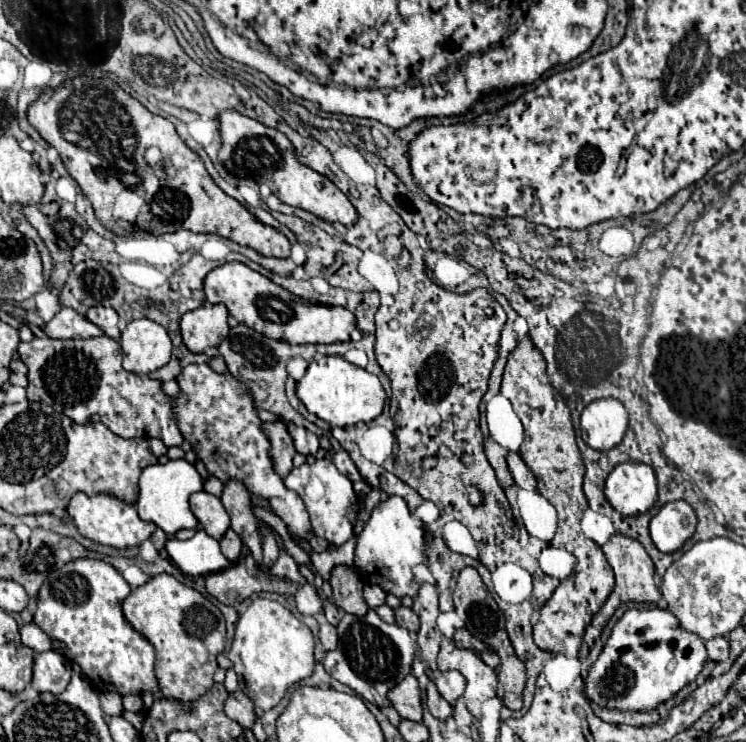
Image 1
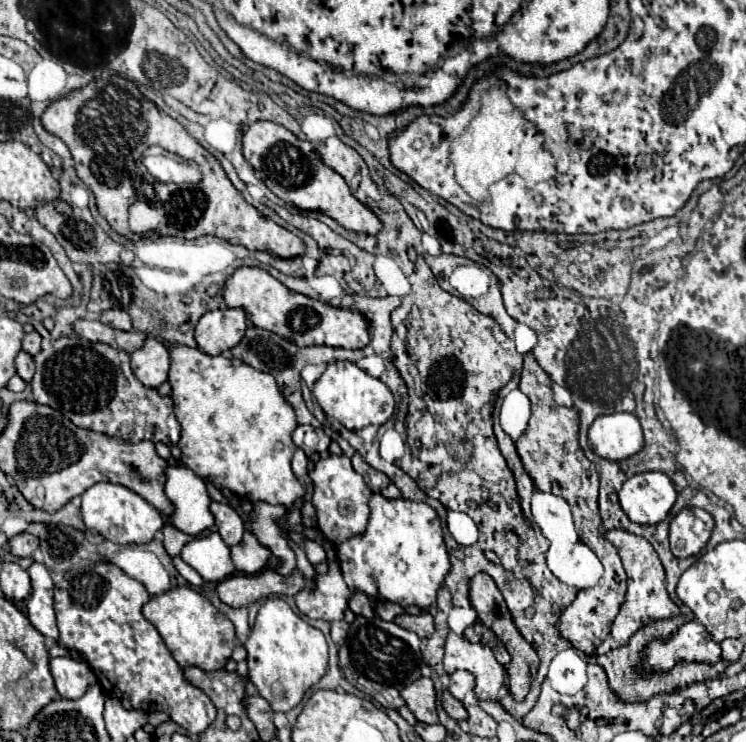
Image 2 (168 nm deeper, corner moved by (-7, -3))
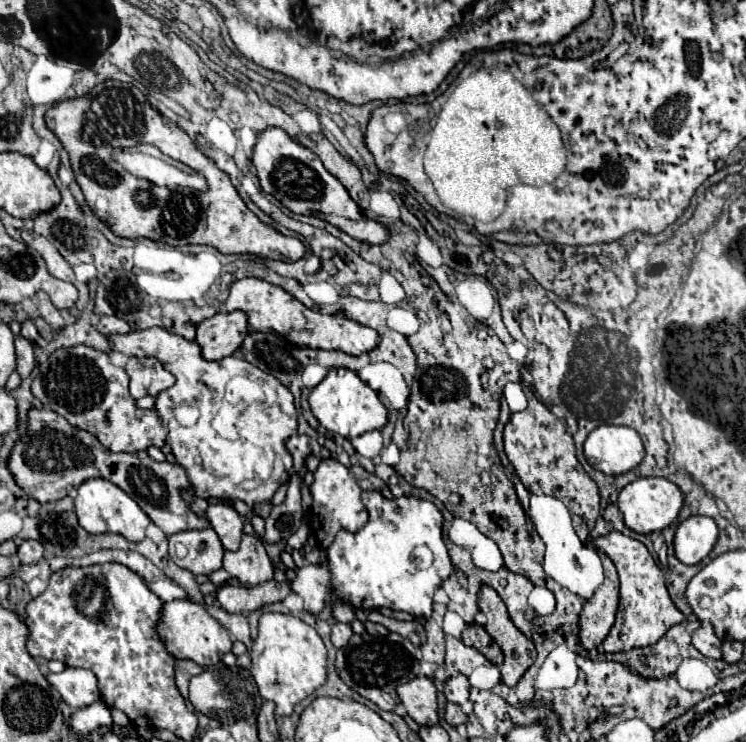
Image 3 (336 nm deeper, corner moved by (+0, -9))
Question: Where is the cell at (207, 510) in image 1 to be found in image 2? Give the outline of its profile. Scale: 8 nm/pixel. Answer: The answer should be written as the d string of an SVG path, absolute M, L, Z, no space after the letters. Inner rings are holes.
M212 501L210 511L216 517L216 529L218 529L220 537L222 537L222 541L228 547L238 545L242 541L242 535L244 535L244 521L236 513L236 509L230 507L228 503L216 503L216 501Z

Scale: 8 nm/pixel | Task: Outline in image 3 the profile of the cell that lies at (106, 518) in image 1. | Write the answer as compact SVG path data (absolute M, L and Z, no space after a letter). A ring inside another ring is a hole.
M89 479L89 481L81 483L77 491L79 493L75 499L75 513L77 513L81 527L85 527L85 531L89 531L91 535L117 533L117 535L123 535L127 541L133 541L133 543L145 539L145 529L151 523L151 519L117 485L113 485L105 479Z

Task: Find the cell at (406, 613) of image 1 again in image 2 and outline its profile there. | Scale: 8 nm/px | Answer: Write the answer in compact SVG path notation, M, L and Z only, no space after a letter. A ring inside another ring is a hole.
M402 613L394 619L396 625L408 629L408 631L414 631L420 639L424 637L430 637L434 633L434 619L430 613L424 613L424 615L410 615L410 613Z

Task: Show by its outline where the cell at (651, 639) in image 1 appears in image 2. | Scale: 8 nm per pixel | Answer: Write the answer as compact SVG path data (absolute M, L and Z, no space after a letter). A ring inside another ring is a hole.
M690 621L686 625L682 625L678 629L676 635L672 635L666 641L652 641L646 647L646 655L644 655L644 671L652 673L652 671L664 671L664 669L672 669L674 663L678 661L720 661L722 659L722 649L720 643L716 643L712 639L712 635L706 631L706 627L698 621Z

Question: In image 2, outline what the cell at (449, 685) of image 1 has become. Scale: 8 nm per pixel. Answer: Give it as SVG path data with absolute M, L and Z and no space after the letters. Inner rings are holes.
M454 671L450 675L450 687L448 691L456 697L456 699L464 699L464 695L474 687L474 677L468 671Z

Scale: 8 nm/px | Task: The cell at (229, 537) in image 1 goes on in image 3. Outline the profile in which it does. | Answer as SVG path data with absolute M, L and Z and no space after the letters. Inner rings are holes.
M243 535L241 547L235 553L225 551L223 569L243 585L259 585L273 579L273 565L265 545L255 535Z

